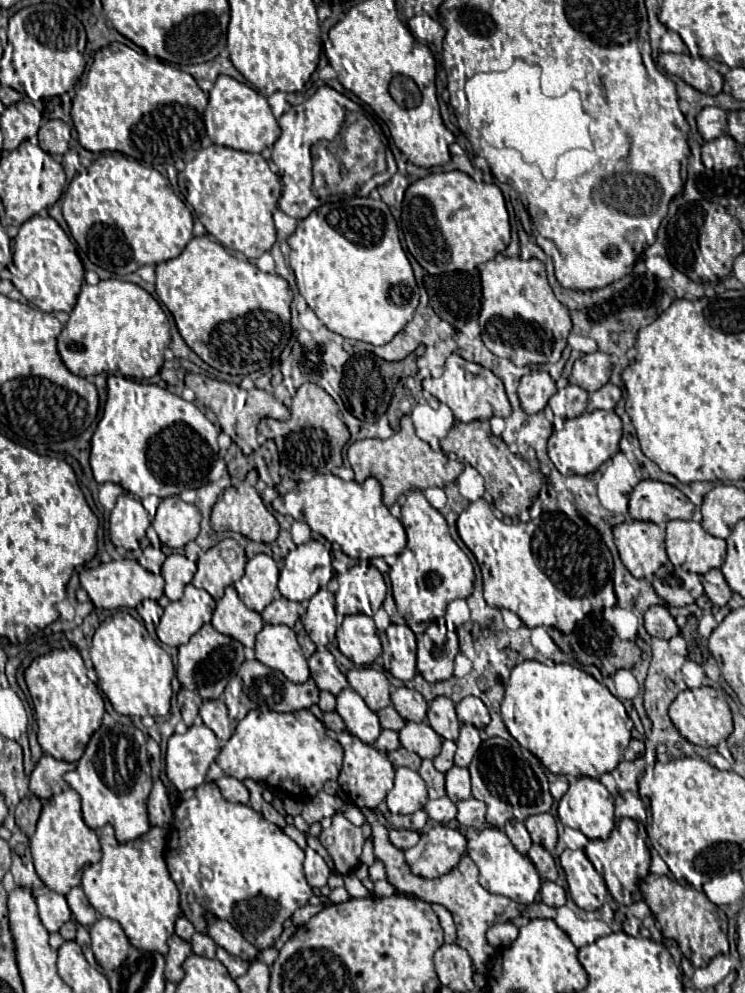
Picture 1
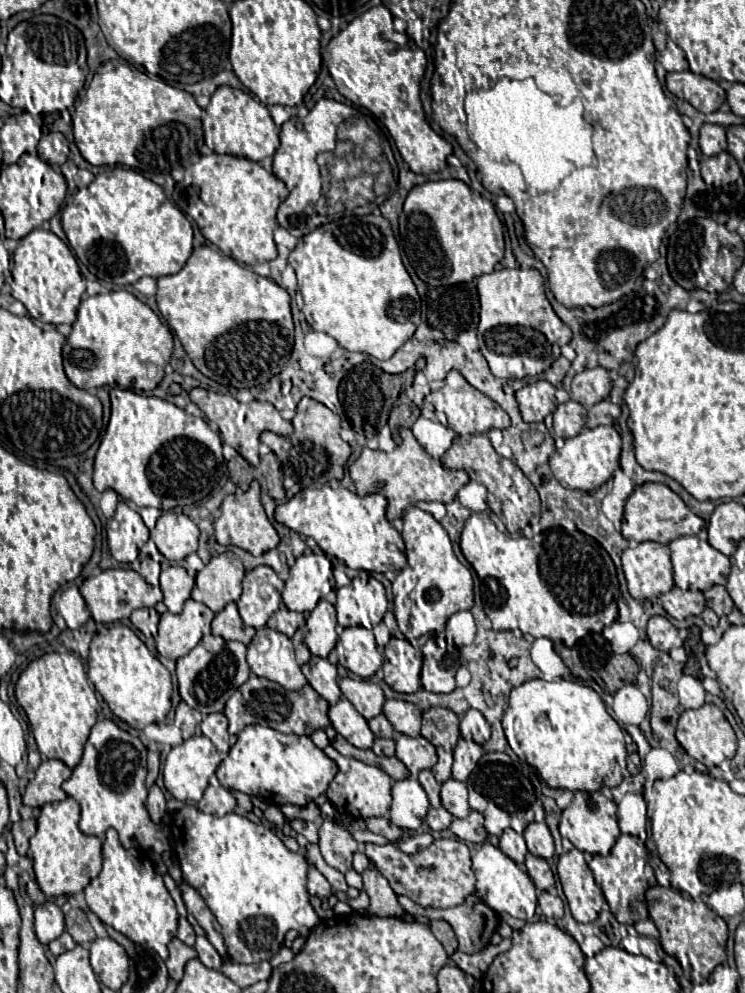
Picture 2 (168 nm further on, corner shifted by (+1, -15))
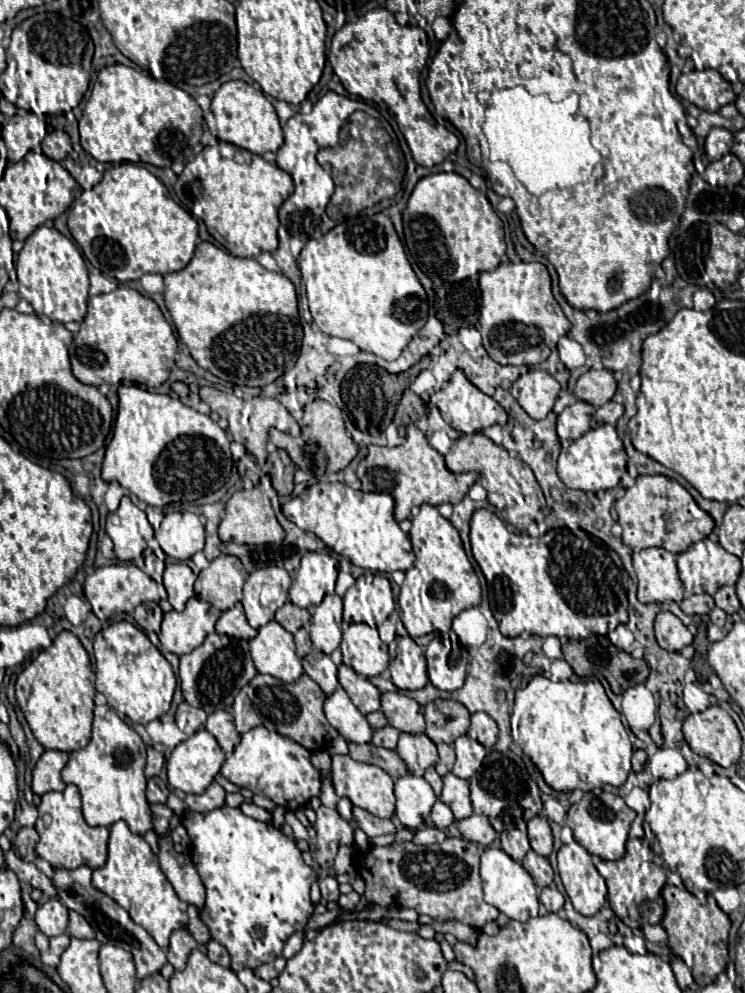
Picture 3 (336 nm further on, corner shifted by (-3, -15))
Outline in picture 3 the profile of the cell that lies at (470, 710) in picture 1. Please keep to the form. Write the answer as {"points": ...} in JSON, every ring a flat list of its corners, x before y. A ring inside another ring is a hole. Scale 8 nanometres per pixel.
{"points":[[486,712,472,714,472,726,468,736,486,748,492,748,498,740,498,726]]}

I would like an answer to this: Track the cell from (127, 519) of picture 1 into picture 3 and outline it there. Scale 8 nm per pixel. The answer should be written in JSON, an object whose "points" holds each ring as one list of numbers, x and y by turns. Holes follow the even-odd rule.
{"points":[[124,496,118,510,110,512,106,518,106,534,114,542,116,558,130,562,142,556,146,542,154,536,154,530,146,520,144,510]]}

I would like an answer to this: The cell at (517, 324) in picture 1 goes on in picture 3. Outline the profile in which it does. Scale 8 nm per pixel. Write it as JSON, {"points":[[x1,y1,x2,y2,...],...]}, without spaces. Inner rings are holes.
{"points":[[504,260,496,270,480,272,480,292,480,332,484,348,500,364,532,366,544,362,572,326,554,300,550,274,540,262]]}

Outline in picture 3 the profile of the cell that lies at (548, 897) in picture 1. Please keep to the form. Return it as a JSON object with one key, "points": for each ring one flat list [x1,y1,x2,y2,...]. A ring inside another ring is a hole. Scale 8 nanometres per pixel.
{"points":[[548,886,548,888,542,888,540,892,540,902,546,906,548,912,558,912,562,906,564,906,564,896,558,892,558,888,554,886]]}

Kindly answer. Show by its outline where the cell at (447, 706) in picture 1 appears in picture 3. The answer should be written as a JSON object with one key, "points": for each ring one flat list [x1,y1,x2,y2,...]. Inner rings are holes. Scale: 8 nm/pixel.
{"points":[[432,700,424,706,426,716,426,736,438,744,454,744,456,738,468,732,470,712,464,704,456,700]]}

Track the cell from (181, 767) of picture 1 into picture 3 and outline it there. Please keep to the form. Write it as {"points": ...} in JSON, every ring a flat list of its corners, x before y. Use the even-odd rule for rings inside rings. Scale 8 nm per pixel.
{"points":[[200,728,196,730,194,736,190,736,188,740,180,742,168,762,166,762,166,770,168,770,168,784,176,790,182,790,186,794,200,794,208,788,208,784,212,784,214,776,220,772,220,766,224,762,224,752,222,748,218,746,216,738,206,730,206,728]]}

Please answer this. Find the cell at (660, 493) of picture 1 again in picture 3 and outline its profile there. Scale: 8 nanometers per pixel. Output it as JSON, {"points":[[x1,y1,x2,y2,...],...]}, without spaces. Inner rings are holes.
{"points":[[638,476,632,488,614,504,618,512,618,524,622,526,622,542,632,550,664,548,672,554,682,554,688,546,708,538,714,528,714,520,704,512,690,492,668,476]]}

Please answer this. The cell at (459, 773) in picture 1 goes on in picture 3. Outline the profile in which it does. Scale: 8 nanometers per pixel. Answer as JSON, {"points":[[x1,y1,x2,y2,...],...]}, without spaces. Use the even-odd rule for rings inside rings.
{"points":[[446,774,444,776,444,790,440,794,440,802,444,802,454,812,456,820,468,818,472,814,468,780,458,778,454,774]]}

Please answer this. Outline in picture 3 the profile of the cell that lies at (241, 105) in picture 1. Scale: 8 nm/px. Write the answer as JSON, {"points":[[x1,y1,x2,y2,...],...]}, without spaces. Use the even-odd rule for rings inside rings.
{"points":[[244,80,224,82,212,96,210,110,204,118,215,138,236,144,260,156,264,152,276,152,284,144,282,128,280,128,274,106,268,102,268,98,264,96,260,88,246,84]]}

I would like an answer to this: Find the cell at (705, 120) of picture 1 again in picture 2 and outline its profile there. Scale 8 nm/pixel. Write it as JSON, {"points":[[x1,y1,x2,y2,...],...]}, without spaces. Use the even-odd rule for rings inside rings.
{"points":[[704,124,700,128,700,148,706,156,716,156,728,148,726,128,718,124]]}

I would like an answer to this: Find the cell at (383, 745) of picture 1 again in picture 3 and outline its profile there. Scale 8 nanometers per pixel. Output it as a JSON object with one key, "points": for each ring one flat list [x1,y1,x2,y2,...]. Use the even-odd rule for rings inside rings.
{"points":[[386,724,384,728,378,728,378,730,374,730,372,744,374,744,374,746,384,746,384,748,396,748,398,736,400,736,400,732,398,732,394,726]]}

